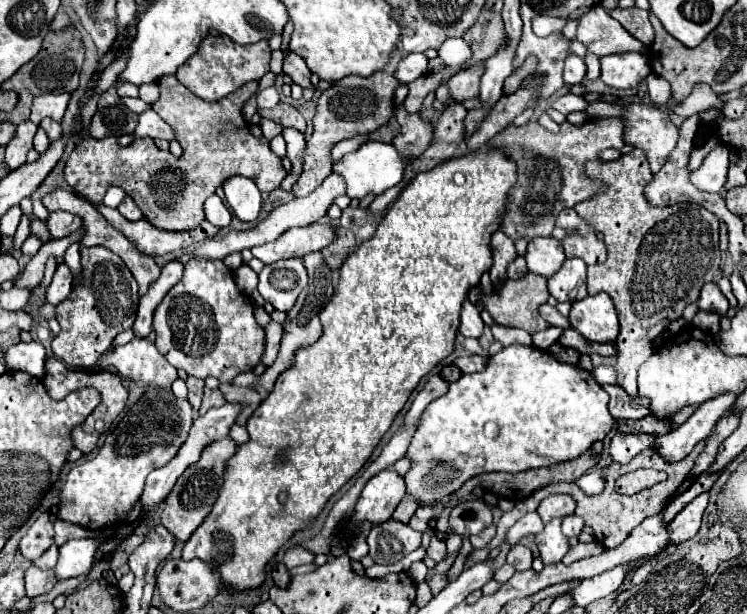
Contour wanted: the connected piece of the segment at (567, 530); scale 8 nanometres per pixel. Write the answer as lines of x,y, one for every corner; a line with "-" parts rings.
568,515
562,519
562,533
566,537
578,537
584,529
584,521
578,515

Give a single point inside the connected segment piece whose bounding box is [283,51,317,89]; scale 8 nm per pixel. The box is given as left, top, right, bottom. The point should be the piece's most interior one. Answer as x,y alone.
294,66

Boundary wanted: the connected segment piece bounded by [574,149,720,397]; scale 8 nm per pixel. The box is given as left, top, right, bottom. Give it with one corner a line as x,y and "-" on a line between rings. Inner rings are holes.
640,149
608,163
588,161
584,163
584,173
606,185
604,191
574,205
574,211
596,233
604,235
608,251
602,265
588,267
588,295
604,291
614,301
620,321
616,339
616,385
630,397
636,397
636,373
652,355
650,341
658,337
670,321
680,319
684,307
694,303
700,289
720,273
718,219
700,205
674,205
666,209
650,207
642,191
650,183
652,173
646,165
646,155

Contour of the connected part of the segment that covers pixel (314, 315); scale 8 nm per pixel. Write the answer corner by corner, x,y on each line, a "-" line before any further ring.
320,251
316,253
308,253
304,255
304,265
306,265
306,271
308,271
308,285
306,289
302,289
294,309
288,313
286,321
284,321
284,337
282,337
282,349
280,349
280,355
278,359
274,361
274,365
270,365
258,379
256,383
256,391
260,393
268,393
272,387
274,387
274,381
278,379
278,375
282,371
286,371
286,367
292,365
292,357
294,357
294,351
298,347
306,347
306,345
312,345
318,337
320,337
320,319
318,319
318,313
330,303
332,295
334,295
334,287
332,287
332,271
330,267
326,265
324,261
324,255

